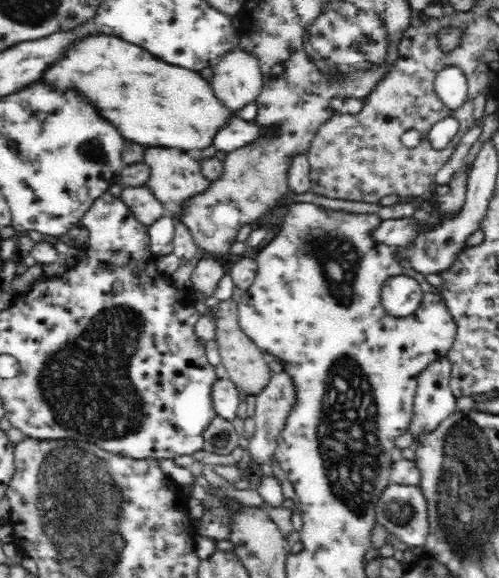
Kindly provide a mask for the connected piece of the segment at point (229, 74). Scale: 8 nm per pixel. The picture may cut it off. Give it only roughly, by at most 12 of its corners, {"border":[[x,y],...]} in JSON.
{"border":[[235,48],[213,68],[211,88],[229,112],[255,102],[258,60]]}

